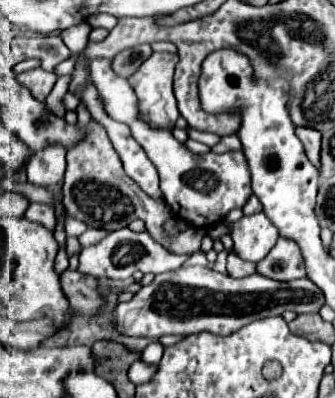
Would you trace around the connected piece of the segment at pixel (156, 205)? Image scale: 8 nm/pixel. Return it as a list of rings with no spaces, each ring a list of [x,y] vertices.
[[[91,122],[89,136],[85,144],[75,146],[67,152],[67,172],[61,186],[61,204],[69,216],[75,220],[85,222],[91,228],[101,228],[113,232],[117,228],[127,226],[131,220],[143,220],[147,230],[161,242],[169,252],[175,254],[193,254],[201,248],[201,240],[206,231],[203,228],[191,227],[186,235],[177,235],[177,238],[167,238],[163,234],[163,222],[169,218],[169,204],[165,200],[153,200],[147,196],[125,172],[113,144],[107,138],[107,132],[101,124]]]

